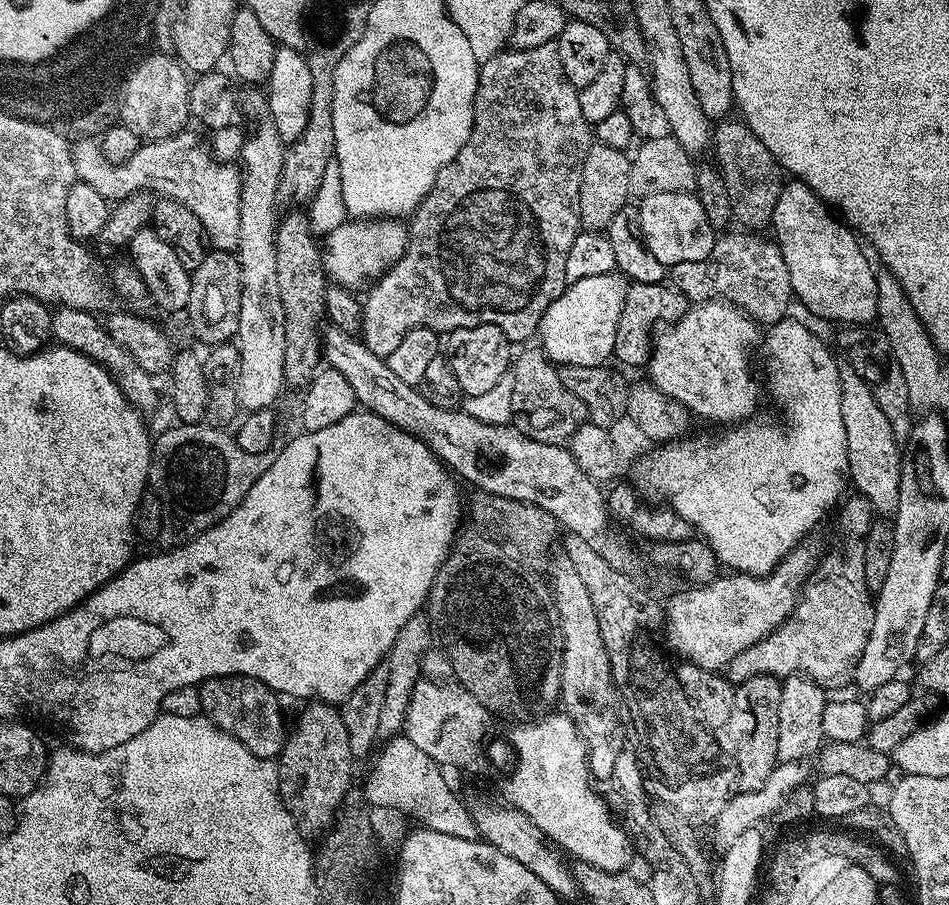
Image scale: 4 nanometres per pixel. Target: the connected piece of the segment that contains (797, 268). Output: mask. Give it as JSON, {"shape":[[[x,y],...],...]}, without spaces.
{"shape":[[[795,178],[789,179],[787,183],[785,183],[784,189],[778,194],[778,202],[774,206],[774,218],[770,225],[770,232],[775,239],[776,245],[782,250],[782,258],[786,258],[786,270],[790,270],[790,286],[792,287],[793,297],[795,297],[799,303],[800,300],[804,303],[806,311],[813,312],[820,320],[833,320],[836,326],[868,326],[876,320],[876,311],[878,310],[877,269],[875,267],[872,268],[871,262],[868,261],[869,253],[867,251],[864,253],[863,250],[860,249],[861,241],[858,239],[857,233],[848,227],[847,223],[833,211],[821,196],[814,194],[814,190],[810,190],[810,186],[806,186],[801,180]]]}

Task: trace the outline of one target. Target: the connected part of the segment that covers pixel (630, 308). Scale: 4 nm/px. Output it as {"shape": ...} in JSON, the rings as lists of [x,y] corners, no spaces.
{"shape":[[[629,283],[626,298],[622,302],[622,314],[618,318],[618,326],[614,334],[613,357],[617,361],[620,359],[625,364],[625,366],[623,365],[625,369],[643,369],[652,356],[652,342],[658,326],[667,326],[678,322],[688,313],[689,307],[690,302],[687,298],[667,283]]]}

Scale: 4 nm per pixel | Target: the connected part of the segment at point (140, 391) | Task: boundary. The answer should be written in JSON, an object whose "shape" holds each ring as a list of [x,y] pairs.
{"shape":[[[57,307],[52,314],[52,335],[57,345],[65,348],[73,348],[82,354],[86,354],[91,360],[97,360],[105,370],[112,375],[118,390],[128,401],[136,407],[141,414],[148,414],[148,411],[156,404],[156,383],[157,381],[138,362],[134,362],[134,354],[130,350],[118,346],[114,338],[110,338],[107,327],[96,321],[97,317],[91,312],[83,312],[77,308]]]}

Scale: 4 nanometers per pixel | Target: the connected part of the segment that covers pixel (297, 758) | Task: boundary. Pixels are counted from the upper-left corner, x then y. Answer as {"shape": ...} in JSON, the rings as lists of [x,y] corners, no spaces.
{"shape":[[[312,702],[305,708],[308,709],[296,720],[296,729],[287,733],[286,743],[278,757],[280,798],[300,833],[305,838],[320,838],[332,827],[332,821],[352,788],[354,757],[339,707]]]}

